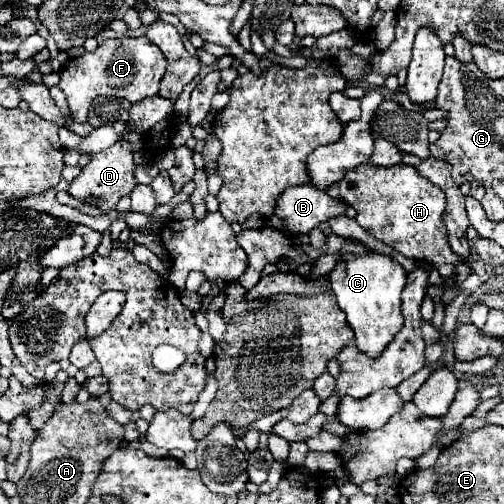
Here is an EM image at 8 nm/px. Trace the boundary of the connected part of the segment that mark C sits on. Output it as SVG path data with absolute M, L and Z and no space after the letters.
M367 251L367 255L341 253L341 263L329 273L339 309L347 315L347 323L355 331L355 345L369 357L381 355L403 327L401 293L407 281L407 271L389 255Z

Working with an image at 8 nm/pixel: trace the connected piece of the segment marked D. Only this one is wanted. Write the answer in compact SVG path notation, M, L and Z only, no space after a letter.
M121 139L115 145L111 145L109 149L93 155L93 159L89 161L89 165L83 167L81 175L69 183L69 193L73 197L77 197L77 199L83 199L83 197L99 197L103 201L99 207L103 211L111 211L111 209L115 209L117 201L123 195L129 195L135 189L137 181L135 181L133 169L135 169L135 161L133 161L131 143L125 141L125 139Z

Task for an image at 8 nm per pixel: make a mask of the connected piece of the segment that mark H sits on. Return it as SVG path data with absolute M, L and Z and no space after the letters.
M371 163L359 165L345 173L339 181L341 199L347 201L355 211L355 221L381 243L413 261L427 261L441 273L445 281L467 281L473 273L463 257L453 253L447 241L447 229L443 223L445 193L429 179L421 177L411 165L377 167Z

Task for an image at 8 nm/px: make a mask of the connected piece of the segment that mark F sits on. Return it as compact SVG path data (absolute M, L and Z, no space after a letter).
M121 37L121 39L105 39L91 53L83 53L81 57L69 59L65 67L59 71L61 81L59 89L65 93L73 119L77 123L85 123L89 117L91 103L97 95L113 95L137 103L145 97L153 97L159 91L159 81L165 73L167 61L161 49L153 45L147 37Z

